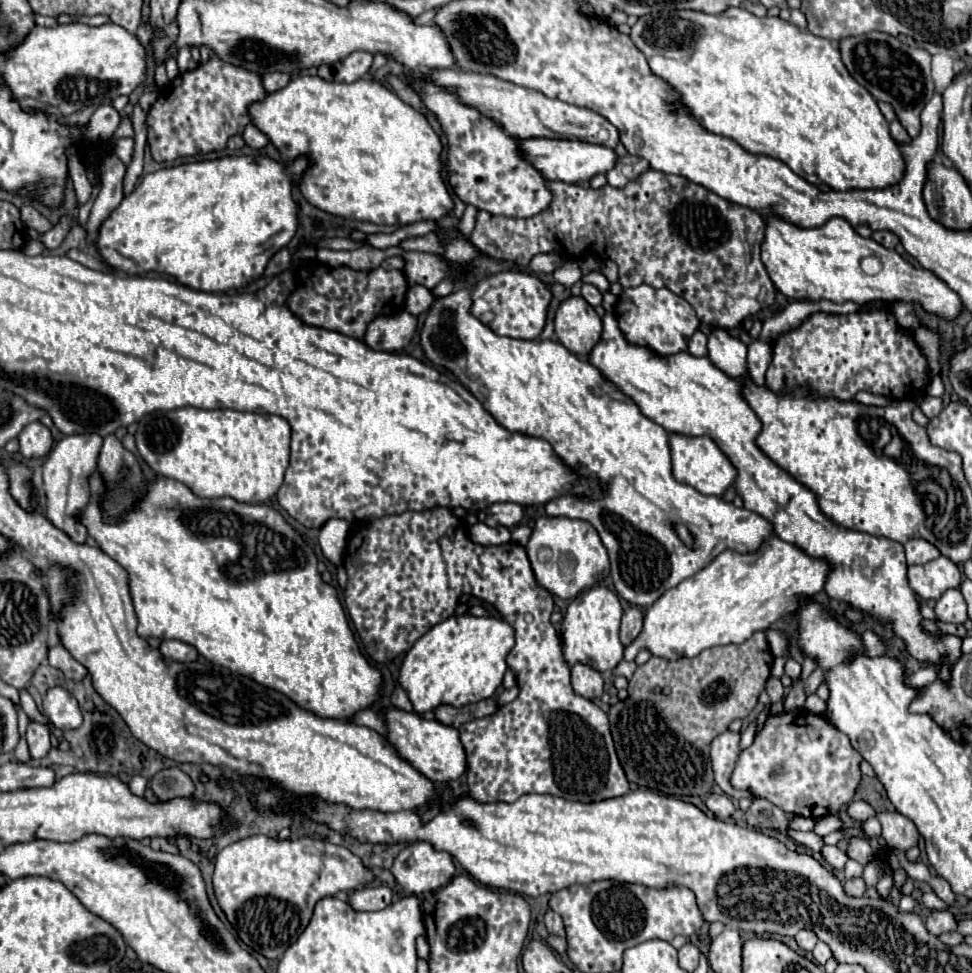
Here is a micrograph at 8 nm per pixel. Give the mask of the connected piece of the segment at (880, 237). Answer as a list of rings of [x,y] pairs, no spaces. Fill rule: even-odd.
[[[878,230],[878,232],[872,232],[872,240],[876,240],[878,244],[882,244],[882,246],[886,246],[886,248],[894,248],[900,240],[898,240],[898,236],[896,234],[892,234],[892,232],[888,232],[888,230]]]

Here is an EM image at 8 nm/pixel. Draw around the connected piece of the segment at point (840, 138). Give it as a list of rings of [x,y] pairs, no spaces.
[[[730,8],[722,14],[706,14],[706,12],[696,12],[696,10],[672,10],[672,12],[658,12],[658,14],[646,14],[642,18],[638,18],[638,22],[632,26],[630,38],[634,42],[634,46],[638,46],[638,50],[644,52],[648,66],[652,70],[654,76],[662,78],[672,90],[676,90],[680,94],[680,102],[684,104],[684,108],[690,112],[692,118],[698,120],[698,124],[712,132],[712,134],[720,134],[726,138],[732,138],[734,142],[738,142],[744,150],[752,152],[752,154],[764,154],[764,156],[772,156],[776,160],[782,160],[786,166],[790,166],[790,170],[794,170],[794,174],[802,176],[804,180],[810,178],[818,178],[820,182],[832,186],[834,190],[852,190],[852,188],[886,188],[890,184],[896,184],[902,180],[904,174],[904,160],[902,154],[896,146],[896,142],[890,136],[888,130],[888,122],[884,120],[884,116],[878,110],[876,100],[872,98],[872,94],[860,86],[844,68],[842,60],[840,60],[840,52],[838,48],[834,48],[826,38],[818,38],[814,34],[810,34],[808,30],[800,30],[798,26],[784,22],[782,18],[758,18],[742,8]]]

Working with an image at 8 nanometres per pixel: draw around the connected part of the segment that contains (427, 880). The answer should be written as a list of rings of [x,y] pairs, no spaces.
[[[414,842],[396,856],[392,874],[406,894],[418,896],[446,886],[454,876],[454,860],[448,852],[438,852],[428,842]]]

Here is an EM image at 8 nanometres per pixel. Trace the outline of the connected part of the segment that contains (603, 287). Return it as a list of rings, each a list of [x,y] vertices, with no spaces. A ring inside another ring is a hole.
[[[590,272],[590,274],[586,274],[582,280],[588,282],[588,284],[594,284],[600,292],[608,292],[608,290],[610,290],[610,282],[606,280],[606,276],[604,276],[602,272]]]

